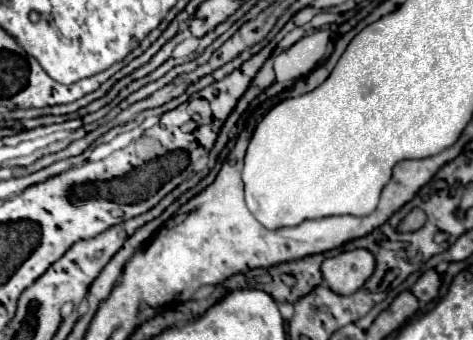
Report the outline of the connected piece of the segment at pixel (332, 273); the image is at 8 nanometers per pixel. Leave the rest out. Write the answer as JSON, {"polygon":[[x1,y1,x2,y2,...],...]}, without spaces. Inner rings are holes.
{"polygon":[[367,250,341,252,339,256,327,258,321,264,323,280,333,292,339,292,341,296,357,292,373,270,375,270,375,258]]}

